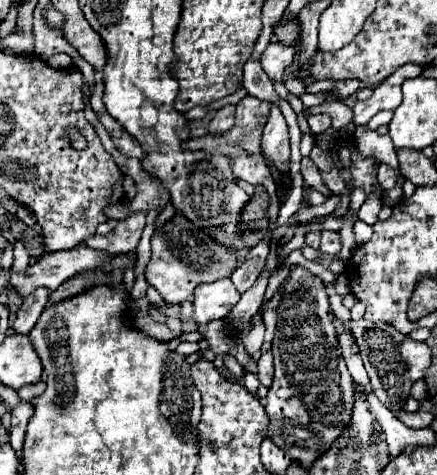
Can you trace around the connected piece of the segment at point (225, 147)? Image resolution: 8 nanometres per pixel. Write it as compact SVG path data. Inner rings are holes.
M247 95L243 101L237 103L237 121L227 133L205 135L201 139L191 139L189 143L185 143L185 147L189 147L191 151L203 149L203 151L209 151L209 153L221 153L221 155L231 159L233 173L235 173L237 179L243 179L243 181L247 181L251 185L263 185L269 191L270 205L267 216L270 221L274 222L277 219L281 203L275 181L271 177L271 171L269 171L269 167L267 167L267 163L265 163L265 159L261 155L261 135L263 135L263 125L267 123L269 113L271 113L271 103L259 101L259 99Z

